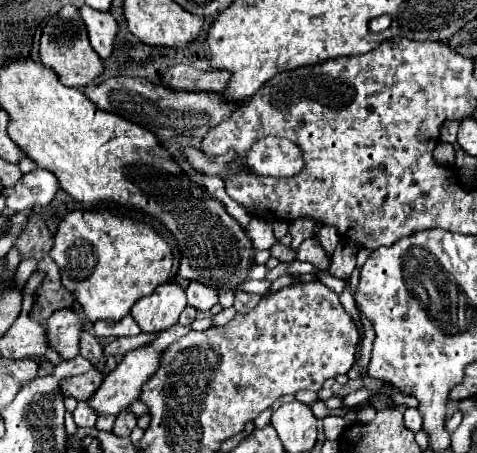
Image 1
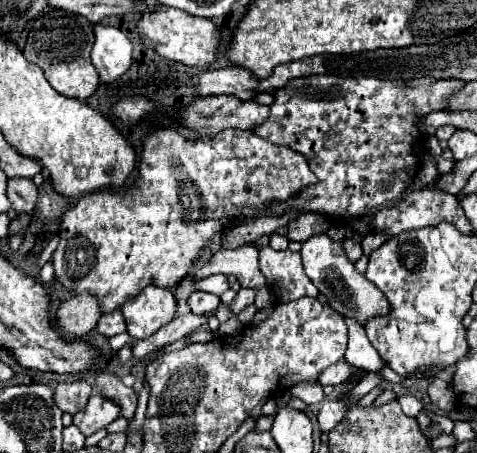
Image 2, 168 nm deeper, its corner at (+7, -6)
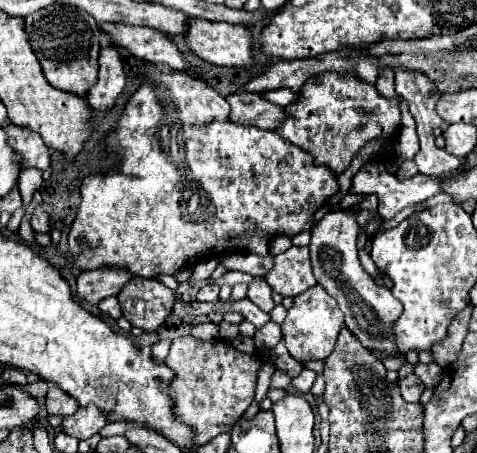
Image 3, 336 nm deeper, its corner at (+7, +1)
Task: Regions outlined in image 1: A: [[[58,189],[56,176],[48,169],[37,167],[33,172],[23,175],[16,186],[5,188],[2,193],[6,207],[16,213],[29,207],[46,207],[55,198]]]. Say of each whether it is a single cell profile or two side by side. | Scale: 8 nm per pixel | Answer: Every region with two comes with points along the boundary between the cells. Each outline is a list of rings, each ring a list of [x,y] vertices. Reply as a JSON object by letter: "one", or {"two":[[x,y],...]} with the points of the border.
{"A":"one"}

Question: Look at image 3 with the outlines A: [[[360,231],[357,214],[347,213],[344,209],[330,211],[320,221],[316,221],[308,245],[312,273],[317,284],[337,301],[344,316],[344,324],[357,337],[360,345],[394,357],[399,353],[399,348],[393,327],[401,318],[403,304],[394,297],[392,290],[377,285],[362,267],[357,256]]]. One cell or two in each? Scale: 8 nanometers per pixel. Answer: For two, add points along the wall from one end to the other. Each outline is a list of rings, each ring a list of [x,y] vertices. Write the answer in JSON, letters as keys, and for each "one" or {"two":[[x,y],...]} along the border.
{"A":"one"}

